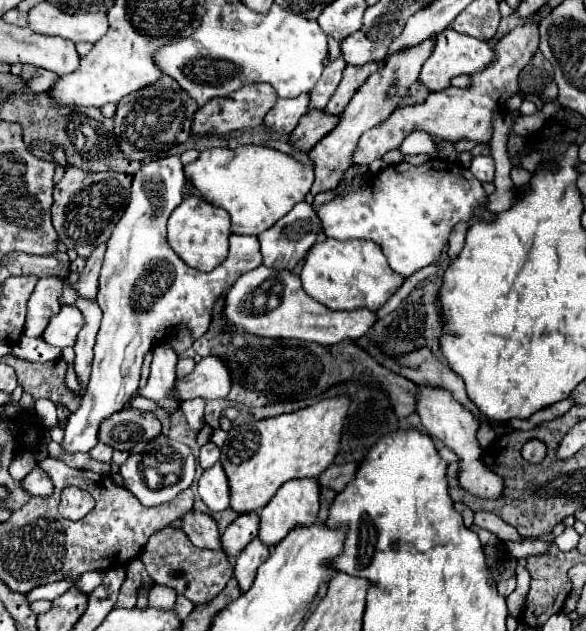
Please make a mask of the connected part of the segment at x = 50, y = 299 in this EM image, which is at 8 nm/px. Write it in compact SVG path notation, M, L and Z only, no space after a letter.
M53 277L39 279L39 283L35 285L35 291L29 299L27 323L25 323L25 331L23 331L27 337L41 337L43 329L47 327L49 317L59 311L61 287L63 287L63 281L57 281Z

